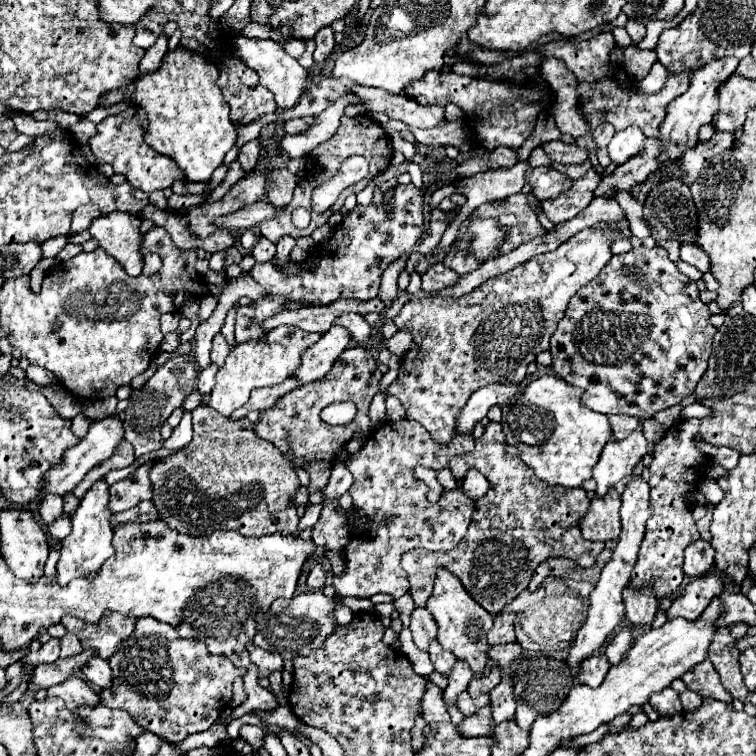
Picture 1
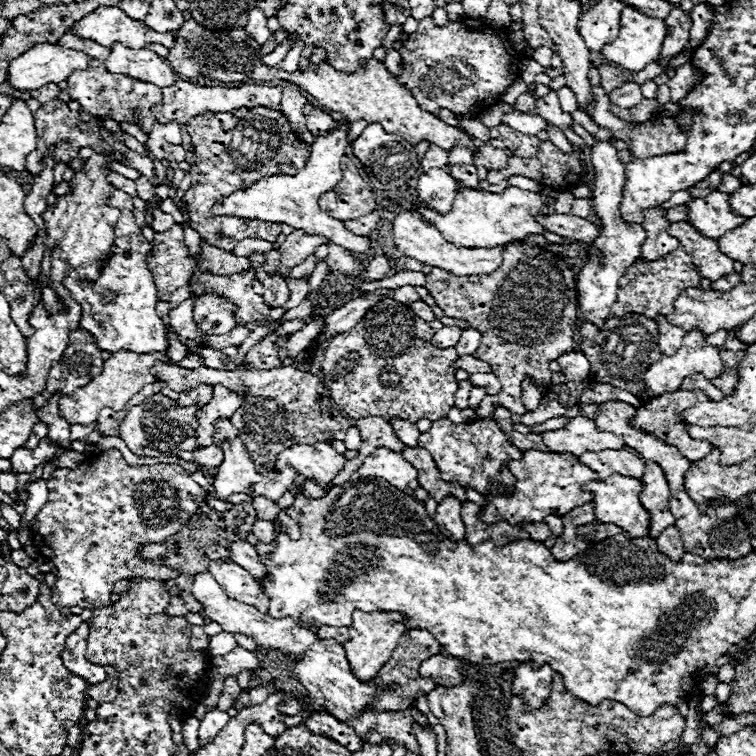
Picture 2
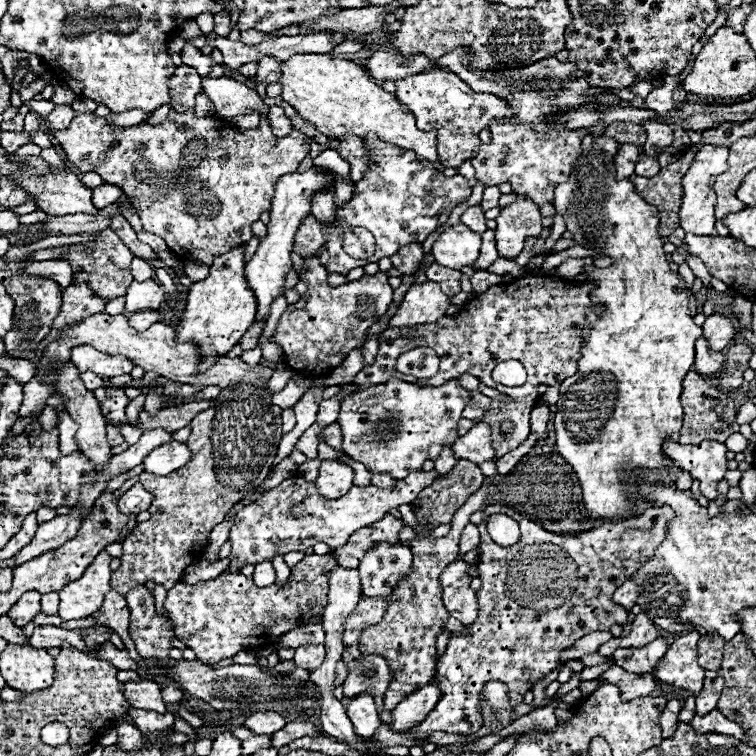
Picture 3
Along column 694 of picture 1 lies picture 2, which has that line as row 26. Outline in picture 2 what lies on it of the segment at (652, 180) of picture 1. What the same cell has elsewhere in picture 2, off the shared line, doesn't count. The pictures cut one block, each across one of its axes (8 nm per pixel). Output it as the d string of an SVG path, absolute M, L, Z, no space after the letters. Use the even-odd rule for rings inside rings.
M102 6L78 20L70 32L76 32L80 38L96 40L104 46L112 46L116 42L128 44L128 48L144 48L148 42L158 42L170 48L174 44L172 32L154 32L148 30L142 22L128 18L120 8Z

